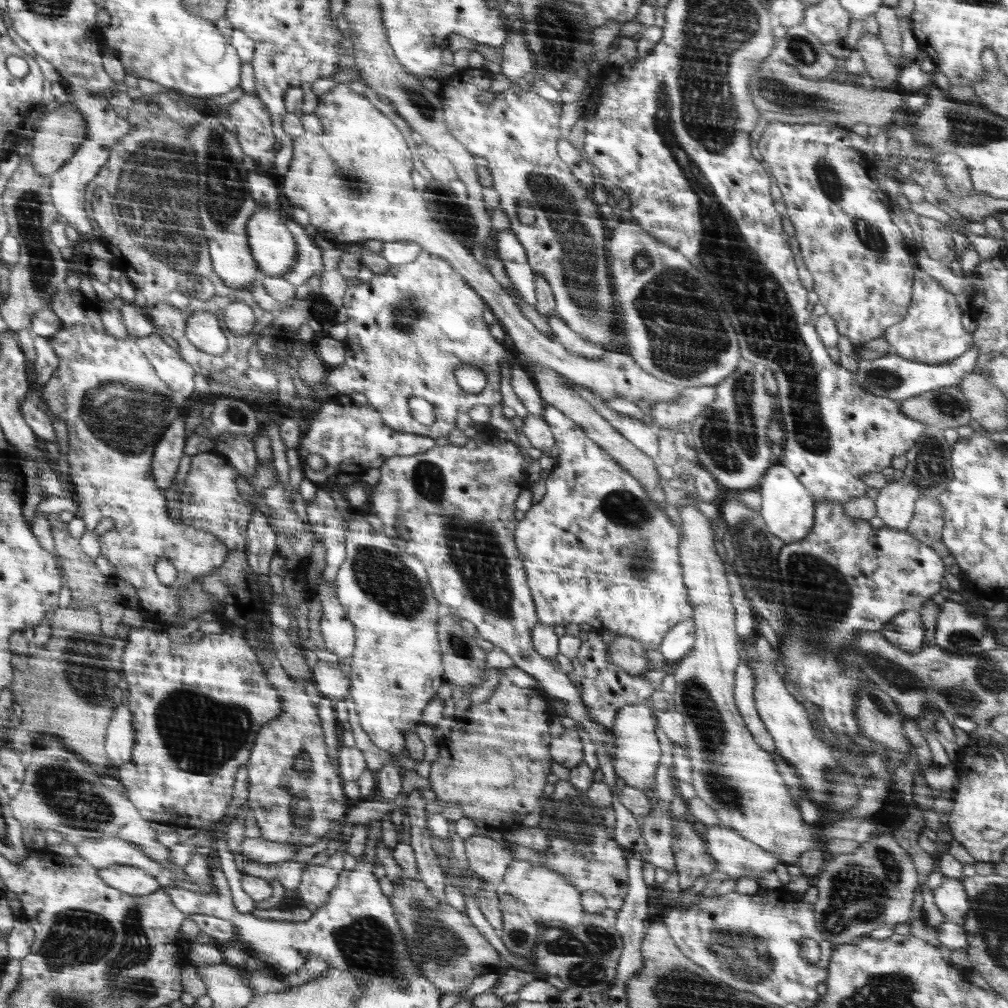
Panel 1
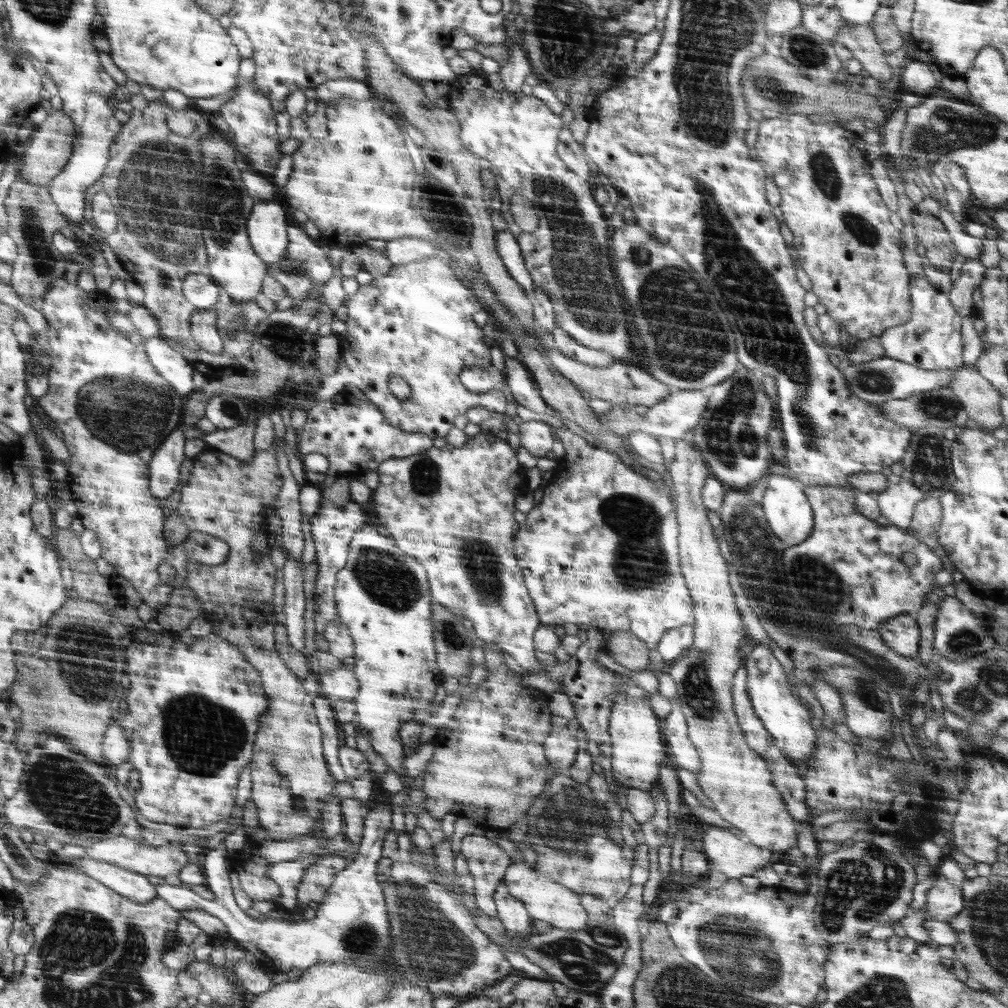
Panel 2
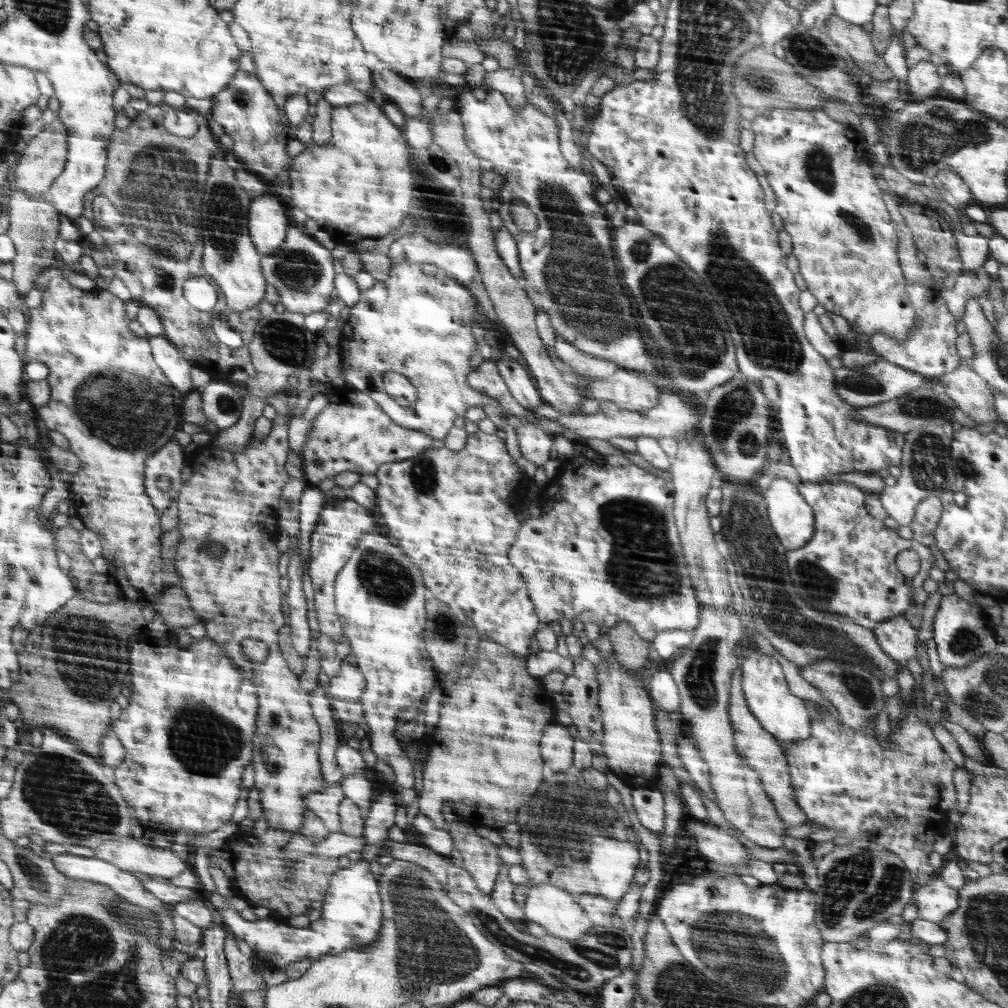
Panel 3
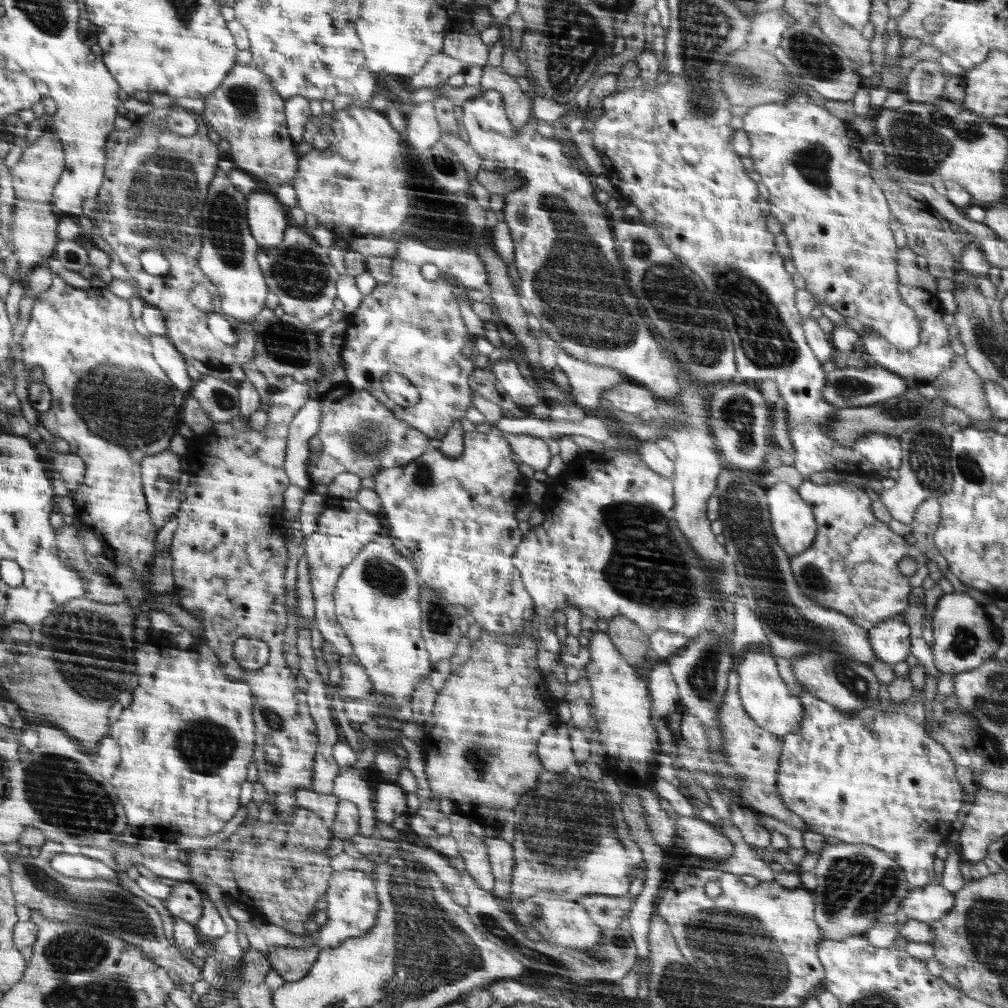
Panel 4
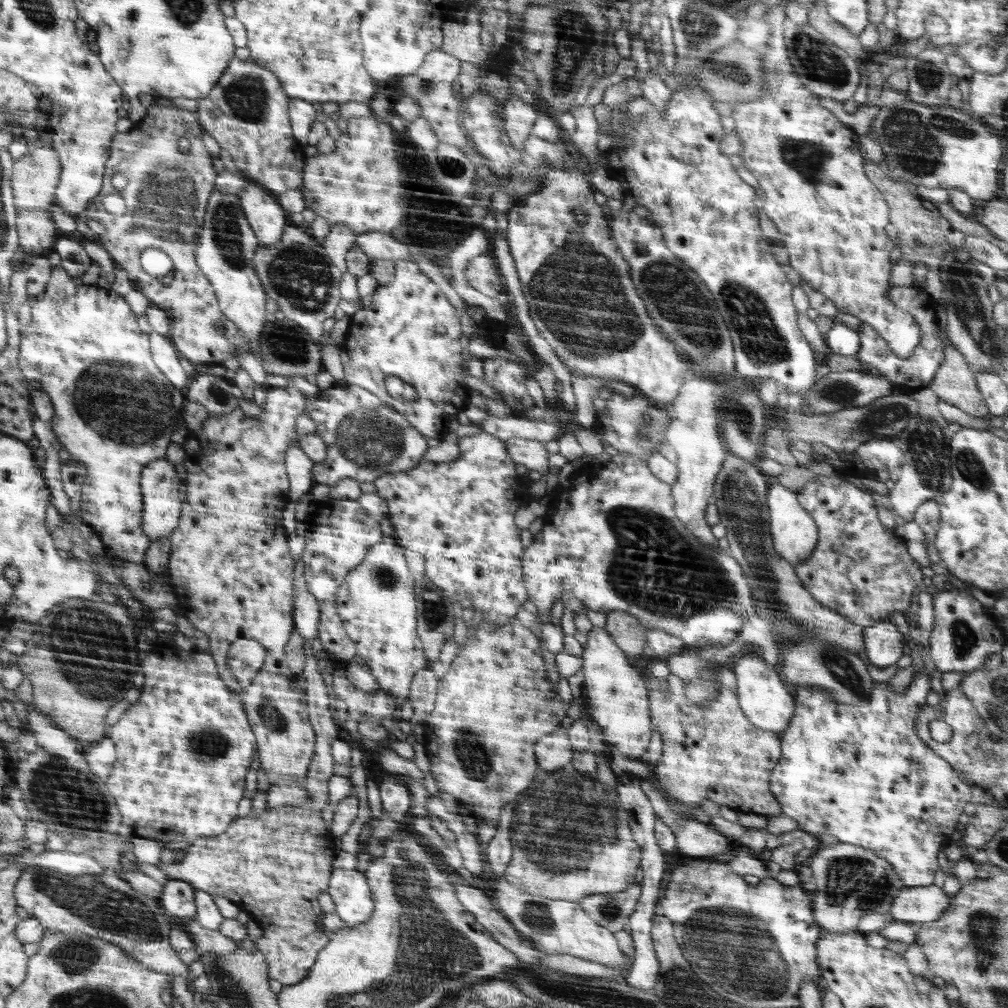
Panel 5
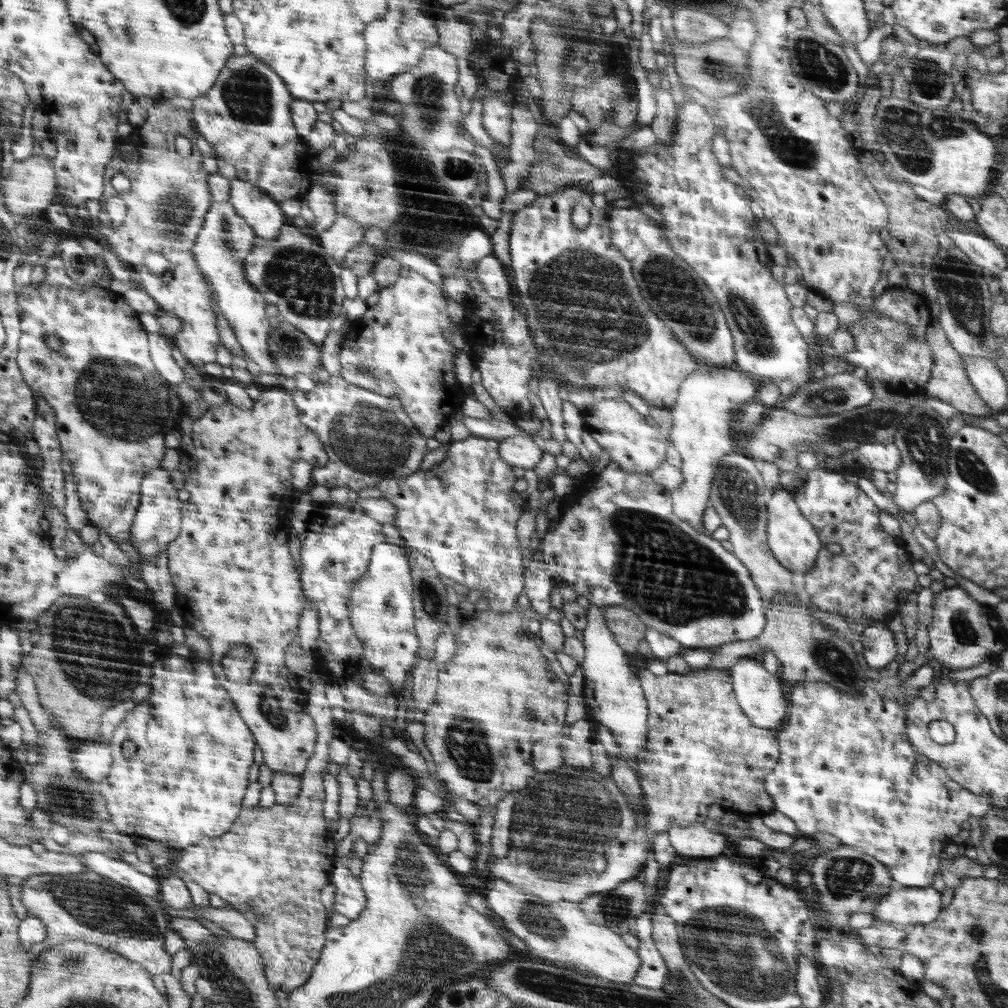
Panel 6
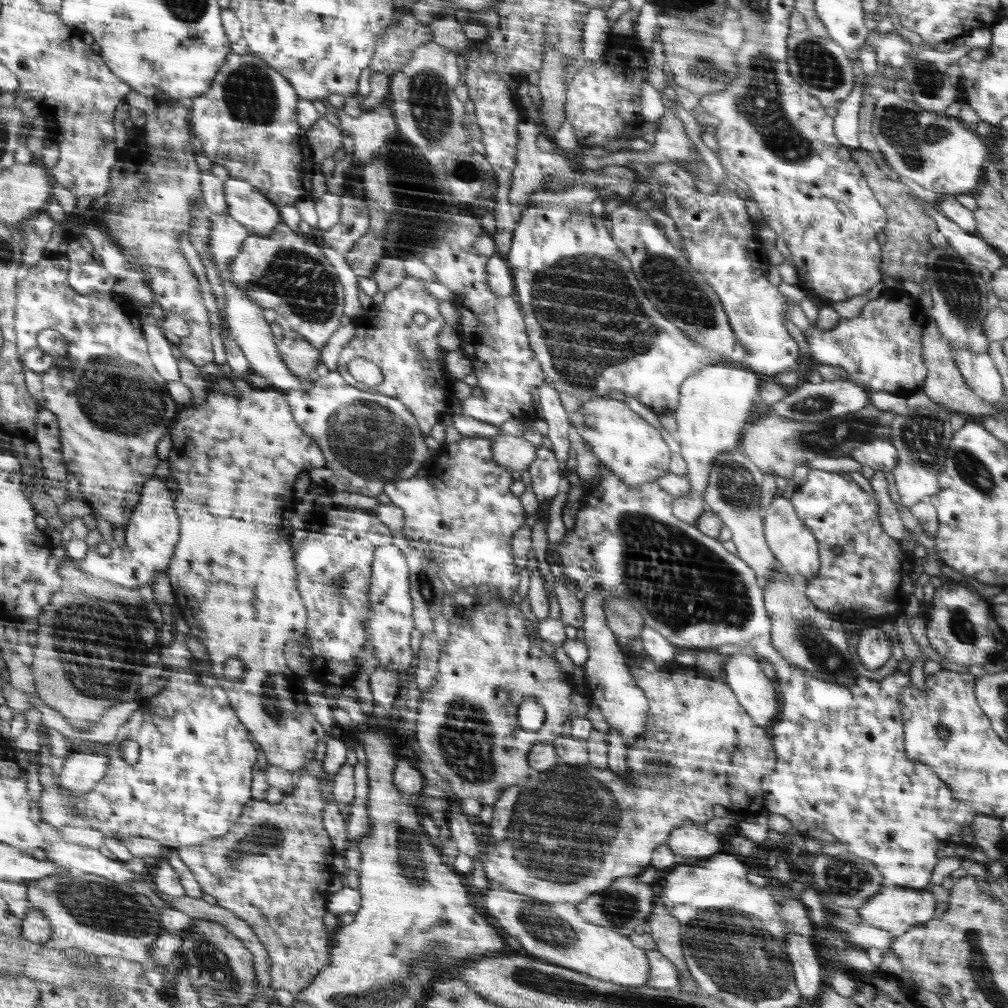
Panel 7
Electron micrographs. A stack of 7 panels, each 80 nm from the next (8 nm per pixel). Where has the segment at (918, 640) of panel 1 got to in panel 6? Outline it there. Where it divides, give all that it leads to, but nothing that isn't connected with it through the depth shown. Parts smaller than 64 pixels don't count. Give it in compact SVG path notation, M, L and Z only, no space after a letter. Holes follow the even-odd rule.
M882 622L865 623L859 636L862 653L870 669L883 669L898 654L894 633Z

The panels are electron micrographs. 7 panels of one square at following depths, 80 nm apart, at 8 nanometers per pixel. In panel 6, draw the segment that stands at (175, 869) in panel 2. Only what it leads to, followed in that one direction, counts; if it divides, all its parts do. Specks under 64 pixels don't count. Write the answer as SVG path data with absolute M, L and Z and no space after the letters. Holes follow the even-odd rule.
M308 674L312 680L312 690L308 692L307 711L313 717L317 725L318 739L316 751L306 770L299 775L301 782L300 792L296 800L290 804L273 804L270 808L256 805L254 808L241 812L241 816L236 820L238 824L233 824L224 835L214 838L203 838L200 843L182 849L182 856L178 860L176 869L182 874L186 874L192 882L196 882L203 890L209 894L220 896L224 903L227 902L233 910L240 912L244 919L255 929L255 947L264 958L265 975L270 986L278 987L284 992L294 991L302 987L312 976L316 964L321 960L321 952L325 948L324 934L326 928L326 910L324 904L320 902L320 890L330 884L330 874L334 868L332 856L336 854L322 854L322 846L328 842L328 830L324 824L322 816L322 804L324 802L324 780L323 770L329 762L328 743L334 738L334 728L336 721L330 713L331 708L324 698L324 676Z

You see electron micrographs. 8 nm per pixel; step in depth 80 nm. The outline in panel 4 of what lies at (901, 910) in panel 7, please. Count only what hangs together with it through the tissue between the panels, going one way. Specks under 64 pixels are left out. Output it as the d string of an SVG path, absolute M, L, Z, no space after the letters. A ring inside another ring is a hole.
M933 882L921 888L910 889L910 894L901 900L900 917L934 923L954 908L954 901L954 893Z

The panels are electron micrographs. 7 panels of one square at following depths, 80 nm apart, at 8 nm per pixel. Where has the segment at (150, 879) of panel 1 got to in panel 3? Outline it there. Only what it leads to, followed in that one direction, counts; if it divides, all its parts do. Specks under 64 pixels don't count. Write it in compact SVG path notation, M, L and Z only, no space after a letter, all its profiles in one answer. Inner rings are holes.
M69 853L54 856L53 863L56 870L66 877L88 881L92 880L94 883L104 884L112 891L116 892L116 895L120 895L122 898L125 898L125 900L128 899L132 904L156 912L159 916L161 926L160 940L158 940L158 943L165 951L171 950L172 941L175 939L173 918L169 917L166 913L164 908L166 904L162 903L161 900L158 900L152 893L146 891L146 889L142 887L142 881L136 878L133 872L121 870L112 864L95 857L84 858L84 856L74 856L74 854Z

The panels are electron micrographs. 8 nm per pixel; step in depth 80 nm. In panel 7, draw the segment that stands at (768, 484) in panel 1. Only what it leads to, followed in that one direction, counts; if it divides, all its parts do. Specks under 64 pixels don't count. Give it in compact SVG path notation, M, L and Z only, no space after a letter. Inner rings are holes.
M778 493L772 503L765 510L763 516L763 531L769 549L774 553L776 560L780 563L782 571L787 575L796 574L810 582L819 573L820 559L816 537L812 531L798 518L791 500Z

